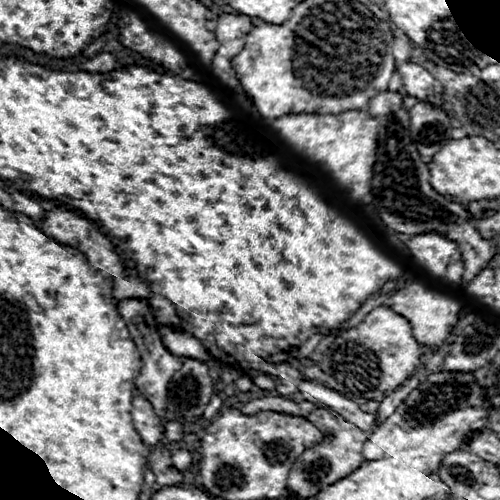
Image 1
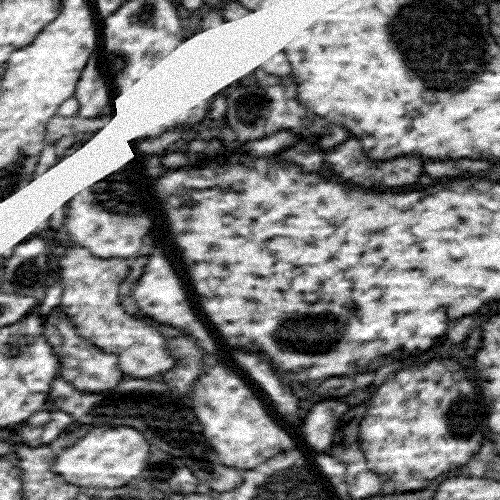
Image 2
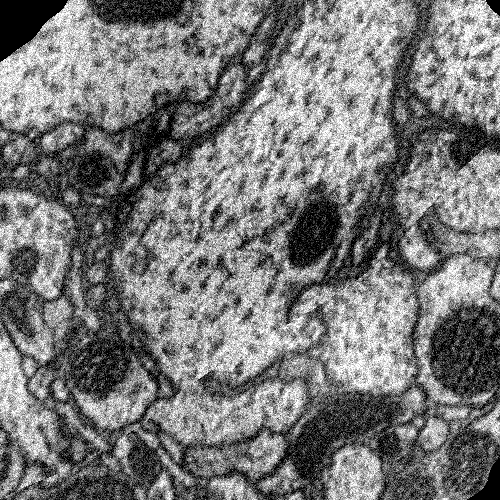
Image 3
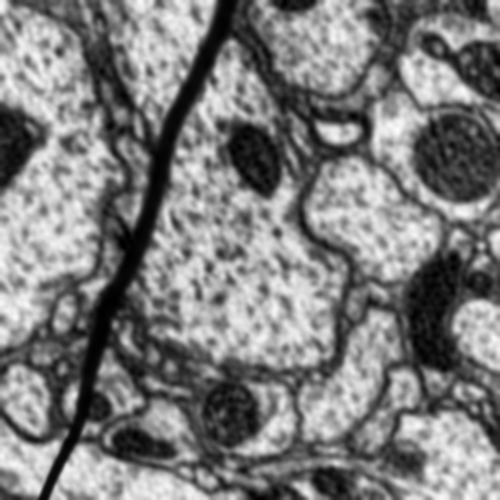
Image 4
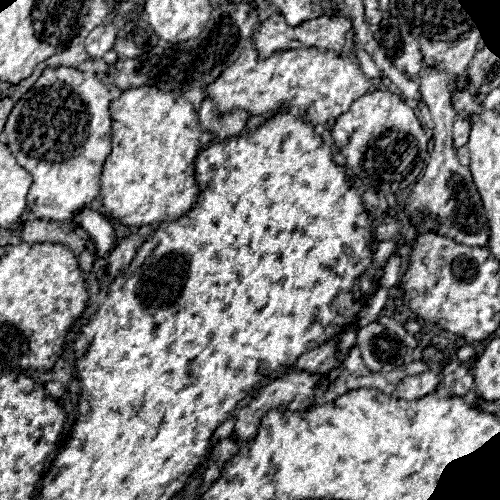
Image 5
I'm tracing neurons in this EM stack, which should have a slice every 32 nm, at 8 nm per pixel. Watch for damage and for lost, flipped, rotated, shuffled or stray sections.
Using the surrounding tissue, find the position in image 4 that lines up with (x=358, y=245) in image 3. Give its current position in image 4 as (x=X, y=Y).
(x=297, y=138)

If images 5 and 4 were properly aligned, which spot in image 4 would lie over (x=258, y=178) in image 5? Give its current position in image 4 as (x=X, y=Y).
(x=291, y=294)

